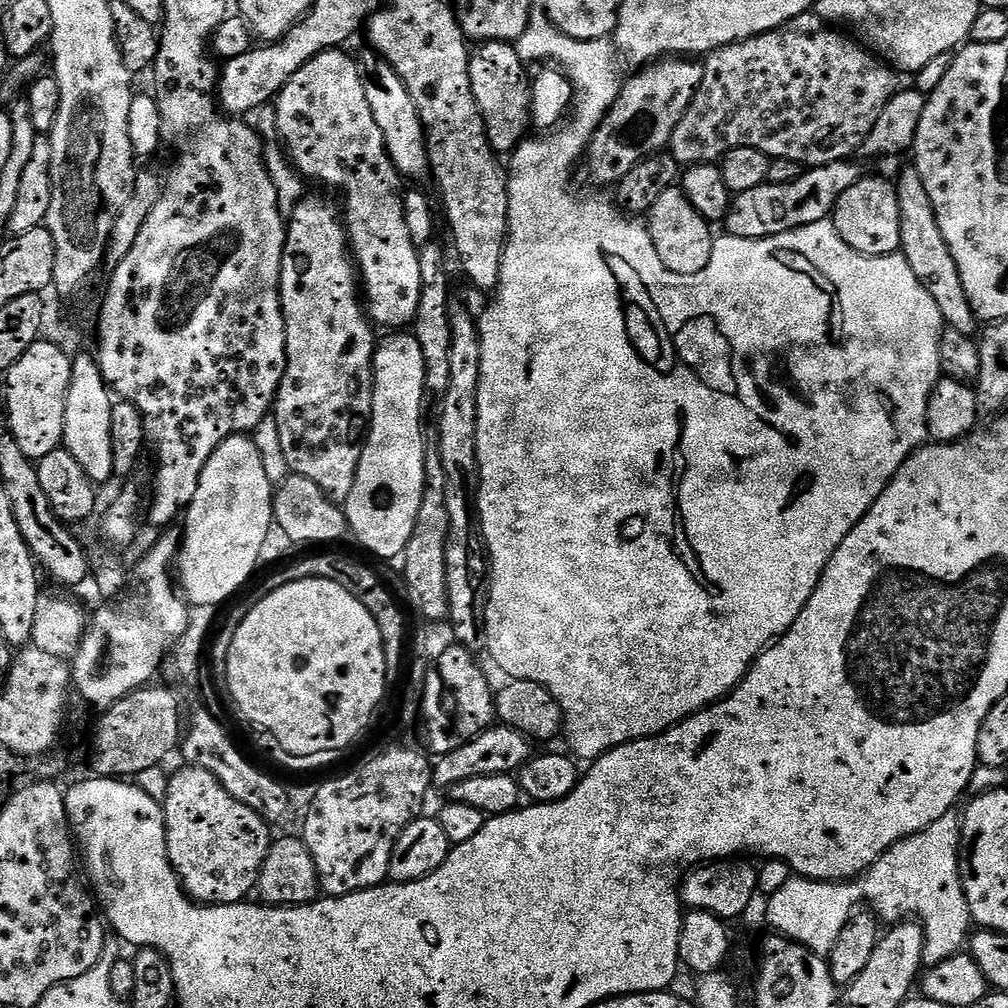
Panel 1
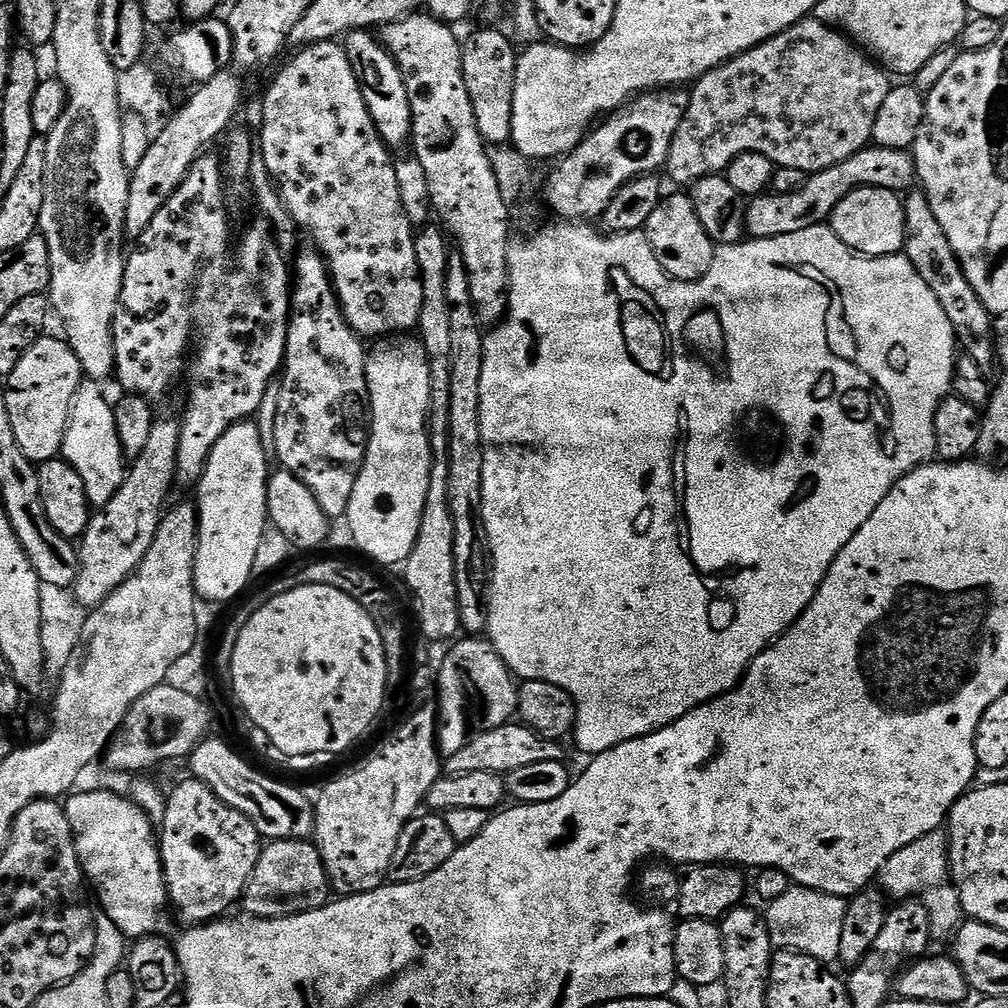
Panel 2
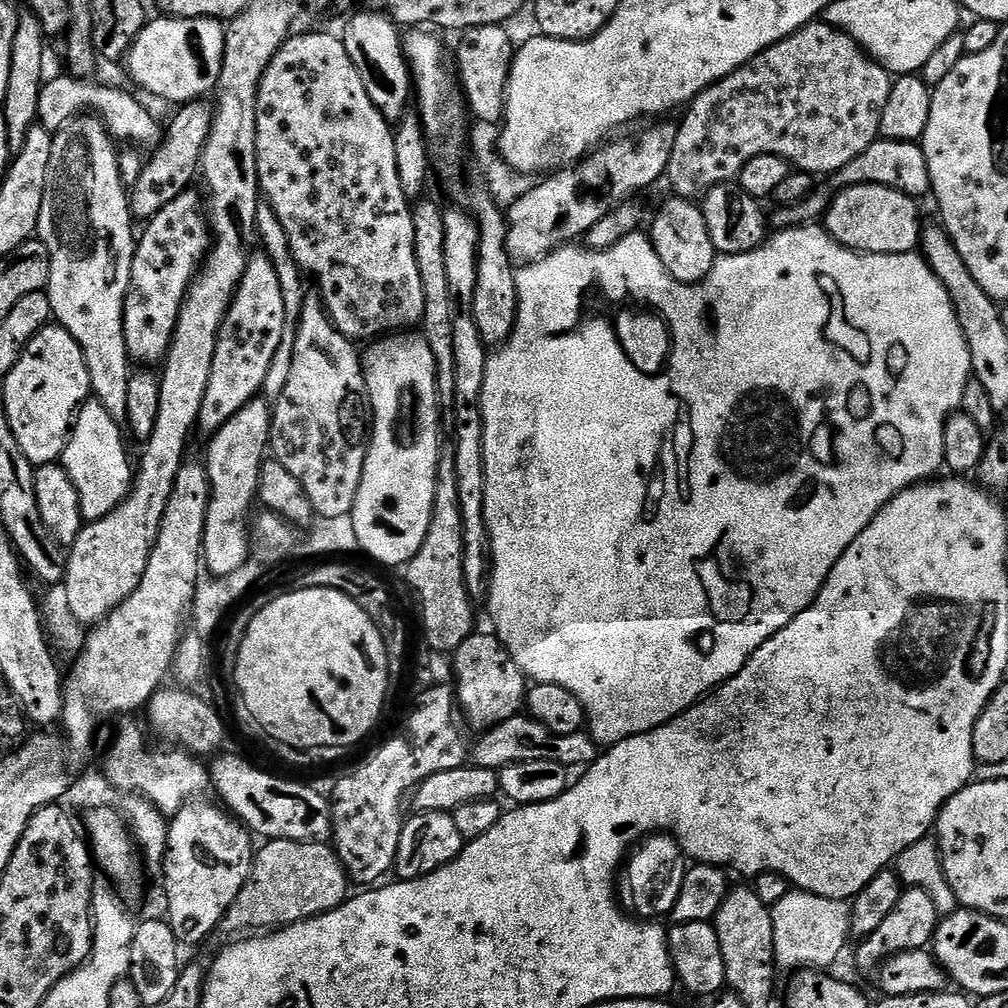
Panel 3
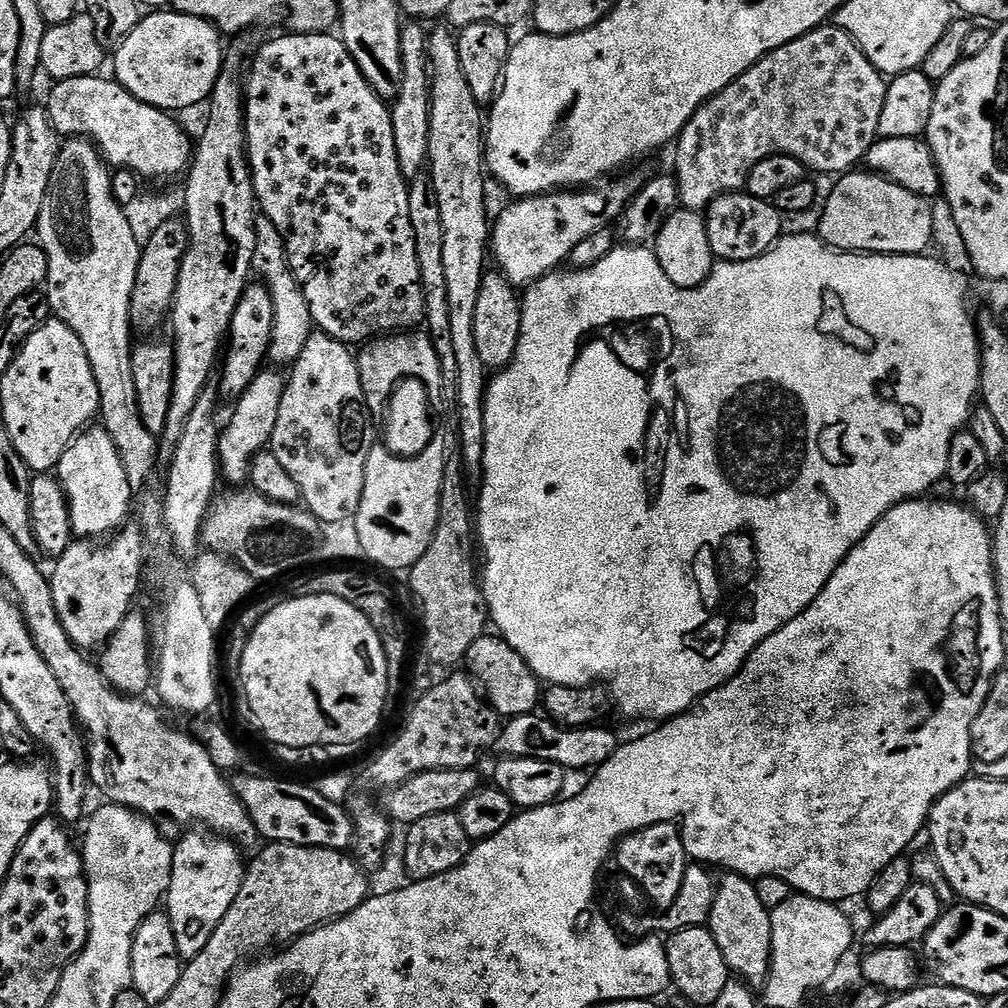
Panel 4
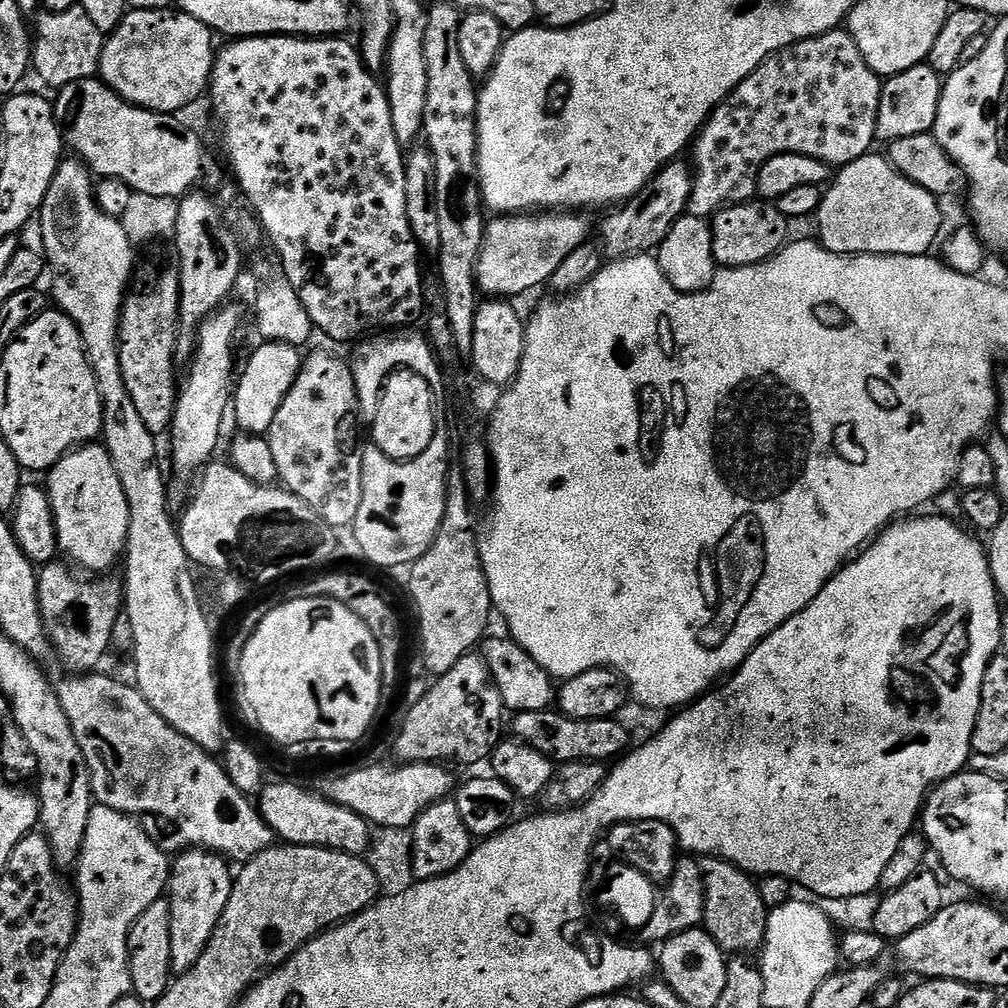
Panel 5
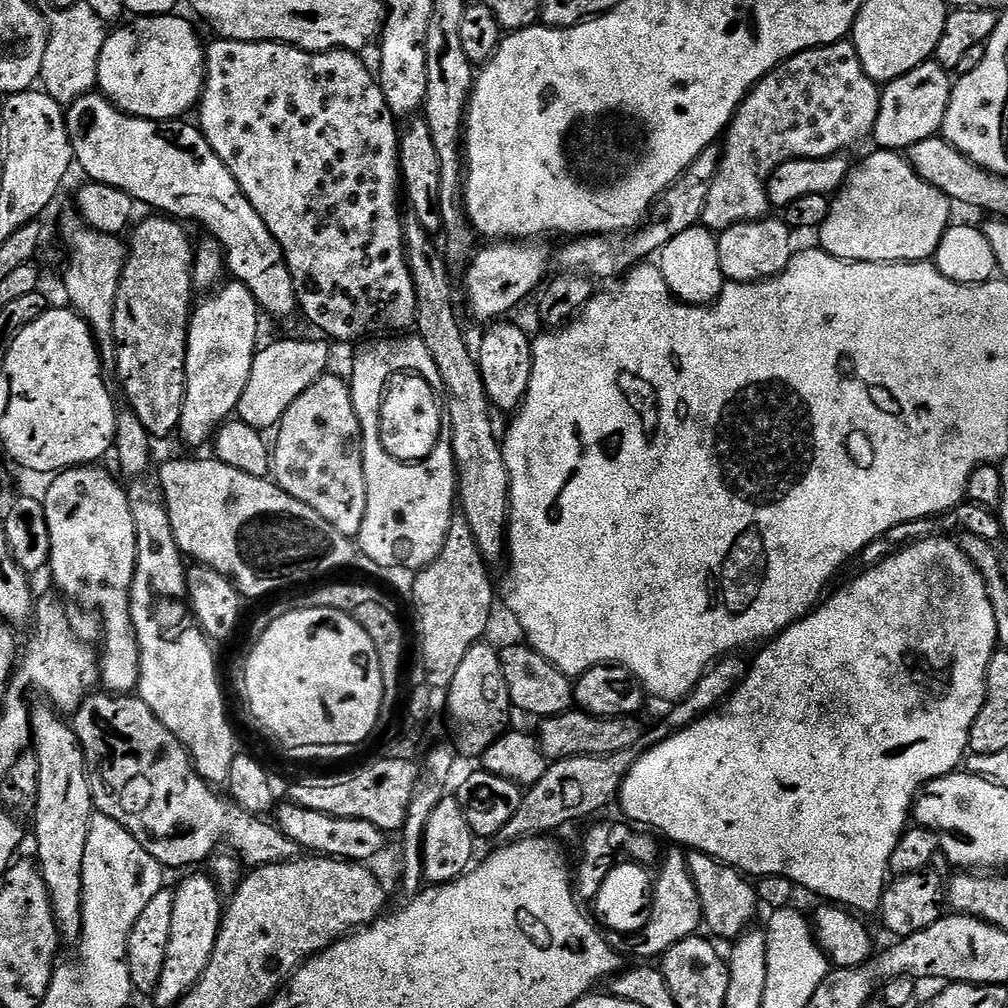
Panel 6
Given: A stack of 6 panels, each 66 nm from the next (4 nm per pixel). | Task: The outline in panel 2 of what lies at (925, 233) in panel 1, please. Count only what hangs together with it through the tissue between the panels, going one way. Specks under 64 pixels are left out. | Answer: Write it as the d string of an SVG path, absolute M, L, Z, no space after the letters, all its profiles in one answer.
M912 190L903 197L904 217L906 218L906 238L904 239L903 255L918 270L922 282L934 290L934 298L942 310L946 310L946 318L950 318L950 326L956 335L956 343L965 355L971 357L978 366L985 370L997 363L996 333L994 316L988 307L974 292L974 286L966 282L966 274L960 265L960 259L954 254L954 246L950 246L950 238L942 231L942 225L930 206L930 198L923 190Z

